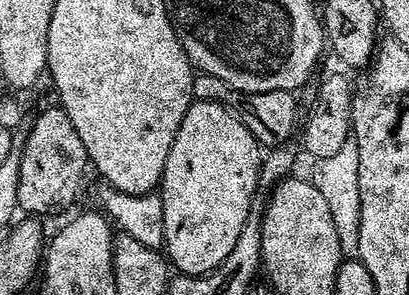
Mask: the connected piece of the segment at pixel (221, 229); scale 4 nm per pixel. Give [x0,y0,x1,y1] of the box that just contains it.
[158,100,262,276]

